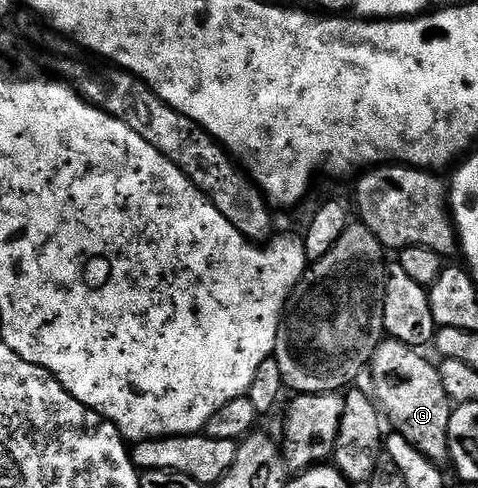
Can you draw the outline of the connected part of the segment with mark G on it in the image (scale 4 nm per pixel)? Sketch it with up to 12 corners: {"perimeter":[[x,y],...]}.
{"perimeter":[[384,338],[369,364],[394,434],[450,460],[451,399],[422,350]]}

